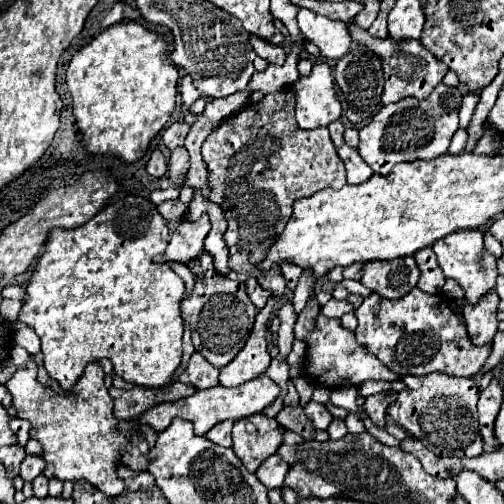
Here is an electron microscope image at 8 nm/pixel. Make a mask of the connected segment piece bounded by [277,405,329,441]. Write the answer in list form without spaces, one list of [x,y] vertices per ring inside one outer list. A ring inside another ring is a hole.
[[[283,407],[283,411],[277,415],[277,421],[281,423],[283,429],[289,429],[297,435],[301,435],[303,439],[315,439],[315,441],[327,441],[329,435],[325,431],[317,431],[313,427],[313,423],[307,419],[307,415],[303,413],[303,407]]]

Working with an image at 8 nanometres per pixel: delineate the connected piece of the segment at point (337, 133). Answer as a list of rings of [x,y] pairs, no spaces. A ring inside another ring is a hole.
[[[335,121],[335,123],[329,125],[329,133],[331,133],[331,139],[333,139],[335,147],[341,147],[345,143],[343,141],[343,131],[345,131],[345,127],[343,127],[341,121]]]

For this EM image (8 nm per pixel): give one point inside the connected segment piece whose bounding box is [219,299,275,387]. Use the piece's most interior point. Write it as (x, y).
(254, 359)

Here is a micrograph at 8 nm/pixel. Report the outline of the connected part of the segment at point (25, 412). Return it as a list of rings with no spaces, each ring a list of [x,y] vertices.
[[[31,357],[27,367],[17,369],[13,379],[7,383],[7,389],[13,395],[13,407],[17,409],[17,417],[31,423],[31,437],[37,439],[45,449],[43,459],[47,463],[47,469],[43,473],[47,479],[85,479],[107,497],[117,497],[125,491],[123,479],[117,477],[117,467],[121,463],[123,451],[131,451],[131,443],[117,429],[119,421],[113,415],[113,399],[103,385],[103,377],[103,369],[97,363],[89,363],[85,375],[73,387],[77,395],[61,397],[37,381],[37,365]]]

